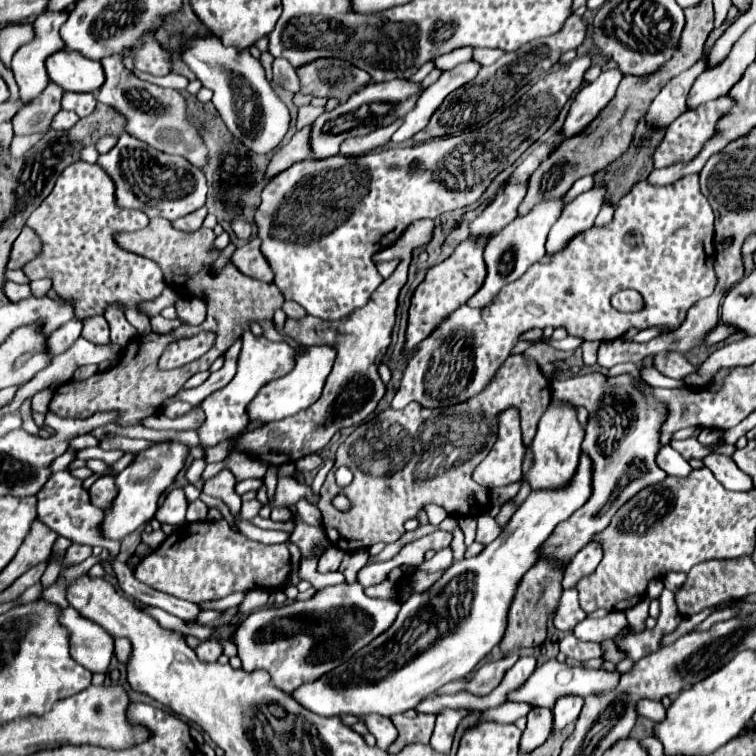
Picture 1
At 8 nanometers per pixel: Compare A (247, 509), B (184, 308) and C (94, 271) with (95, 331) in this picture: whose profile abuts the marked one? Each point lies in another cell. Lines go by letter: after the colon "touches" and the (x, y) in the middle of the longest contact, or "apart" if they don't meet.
A: apart
B: apart
C: touches (93, 315)

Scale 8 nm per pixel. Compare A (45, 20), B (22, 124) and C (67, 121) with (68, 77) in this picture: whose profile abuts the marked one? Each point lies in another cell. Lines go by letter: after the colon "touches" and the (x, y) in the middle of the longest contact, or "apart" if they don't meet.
A: touches (45, 63)
B: touches (58, 85)
C: apart

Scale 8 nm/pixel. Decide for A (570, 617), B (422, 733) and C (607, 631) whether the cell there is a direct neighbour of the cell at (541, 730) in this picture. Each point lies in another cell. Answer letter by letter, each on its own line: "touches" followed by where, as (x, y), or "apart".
A: apart
B: apart
C: apart

